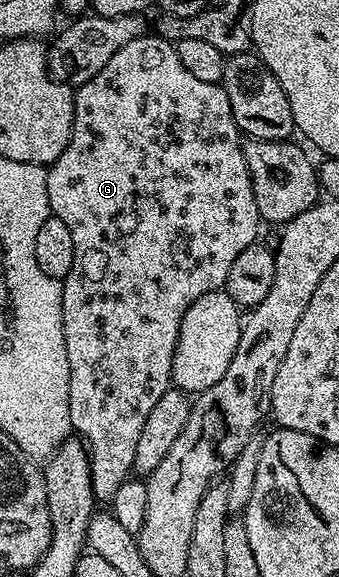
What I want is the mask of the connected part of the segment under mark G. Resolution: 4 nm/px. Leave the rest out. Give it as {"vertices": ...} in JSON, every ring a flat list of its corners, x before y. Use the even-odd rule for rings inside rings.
{"vertices":[[159,35,135,37,133,41,126,43,126,47,122,47,114,54,102,71,98,71,88,82,81,84,75,90,74,96,76,106,74,107,74,123,72,124,70,143,66,147,66,151,62,151,62,155,58,155,56,162,47,166,48,182,46,183,46,191,48,192,50,207,52,208,51,216,62,219,62,223,66,223,66,227,70,230,70,236,74,238,74,263,70,266,70,271,67,275,62,278,64,286,64,294,62,295,62,327,64,328,64,338,66,339,66,359,70,363,70,423,75,436,84,442,88,451,92,496,97,502,104,501,104,503,108,503,111,502,114,491,118,491,118,487,122,487,122,483,129,480,130,474,133,472,134,455,138,451,138,439,142,439,142,427,146,427,146,415,150,415,150,410,153,409,154,403,158,403,158,399,162,399,164,392,172,385,172,356,178,343,178,331,182,323,182,315,186,315,186,311,190,307,190,303,194,303,194,299,198,299,215,289,223,289,226,283,226,275,230,275,230,266,233,265,234,259,238,259,238,255,242,255,242,251,246,251,246,247,250,247,257,240,256,232,259,231,260,225,262,226,262,218,258,211,258,203,254,199,254,187,250,179,250,171,246,167,242,134,236,126,236,120,230,107,230,99,226,99,226,91,223,84,206,83,203,79,197,79,192,72,186,71,186,67,182,67,182,59,178,59,178,51,173,42]]}

